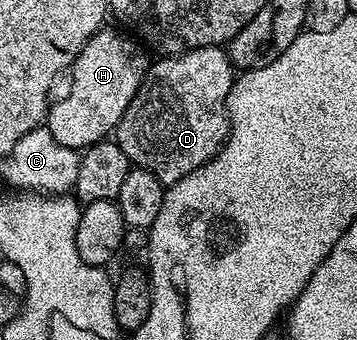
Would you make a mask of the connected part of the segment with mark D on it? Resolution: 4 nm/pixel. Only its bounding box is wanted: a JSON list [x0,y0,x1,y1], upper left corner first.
[115,46,235,186]

